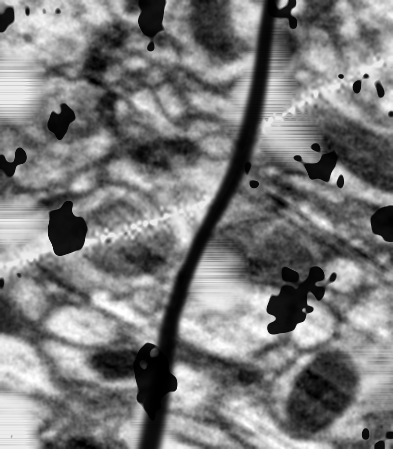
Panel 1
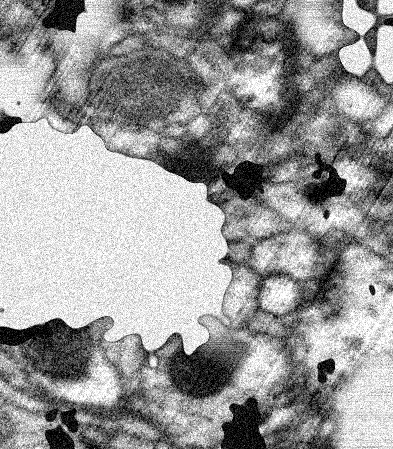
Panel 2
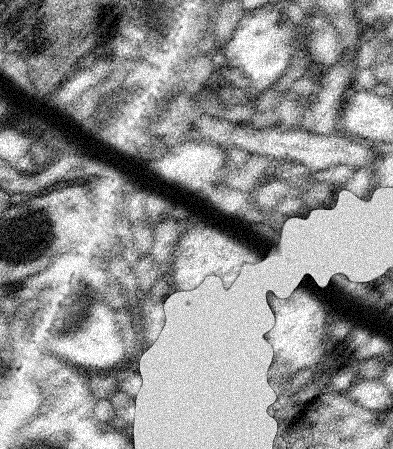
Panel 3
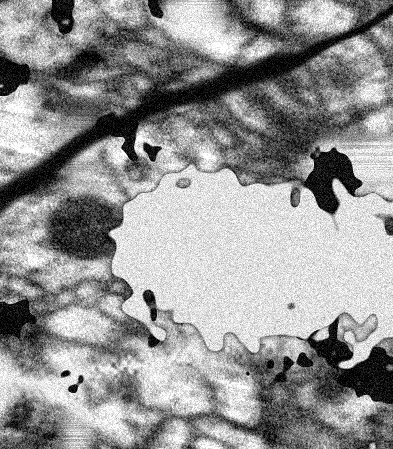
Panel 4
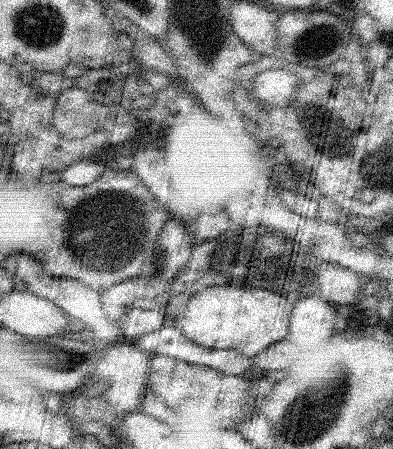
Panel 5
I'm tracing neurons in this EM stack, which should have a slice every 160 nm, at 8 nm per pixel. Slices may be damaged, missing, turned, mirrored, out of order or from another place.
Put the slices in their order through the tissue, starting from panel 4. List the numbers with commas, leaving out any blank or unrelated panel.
4, 1, 5, 2, 3

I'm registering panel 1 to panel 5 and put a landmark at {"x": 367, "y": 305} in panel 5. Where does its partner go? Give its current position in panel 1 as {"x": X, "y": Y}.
{"x": 362, "y": 298}

